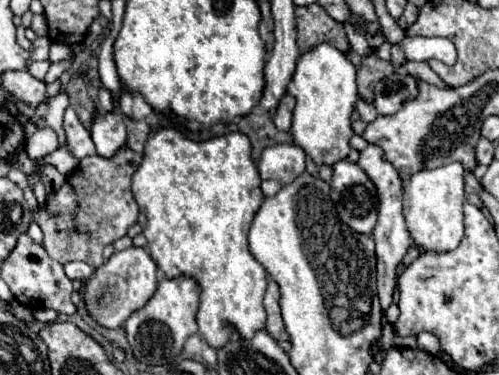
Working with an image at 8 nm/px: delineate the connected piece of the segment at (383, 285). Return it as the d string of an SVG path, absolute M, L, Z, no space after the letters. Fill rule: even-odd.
M367 146L365 150L361 150L357 164L363 168L363 172L369 176L369 180L375 184L377 188L377 196L379 196L379 222L373 228L373 240L375 240L375 254L377 254L377 290L379 290L379 300L381 300L381 328L385 328L387 318L385 318L385 310L391 304L391 296L393 290L397 286L397 266L401 264L403 256L407 254L411 242L409 242L409 232L405 230L405 218L403 218L403 180L399 178L397 170L393 170L393 166L385 160L383 150L379 146Z

